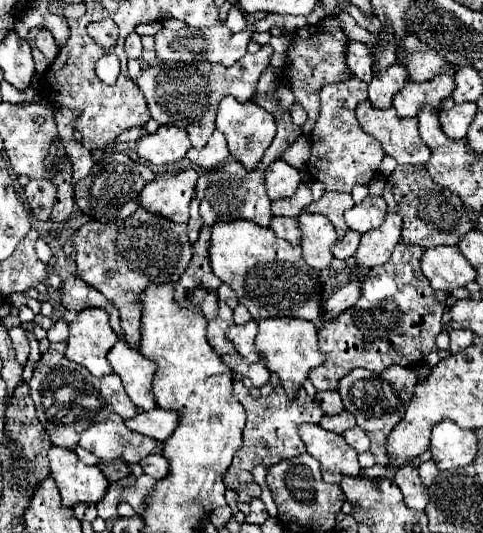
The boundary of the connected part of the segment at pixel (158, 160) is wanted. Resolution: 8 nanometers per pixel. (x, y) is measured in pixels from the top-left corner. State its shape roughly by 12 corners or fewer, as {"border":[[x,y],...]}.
{"border":[[161,125],[141,137],[139,157],[157,167],[183,159],[187,131]]}

